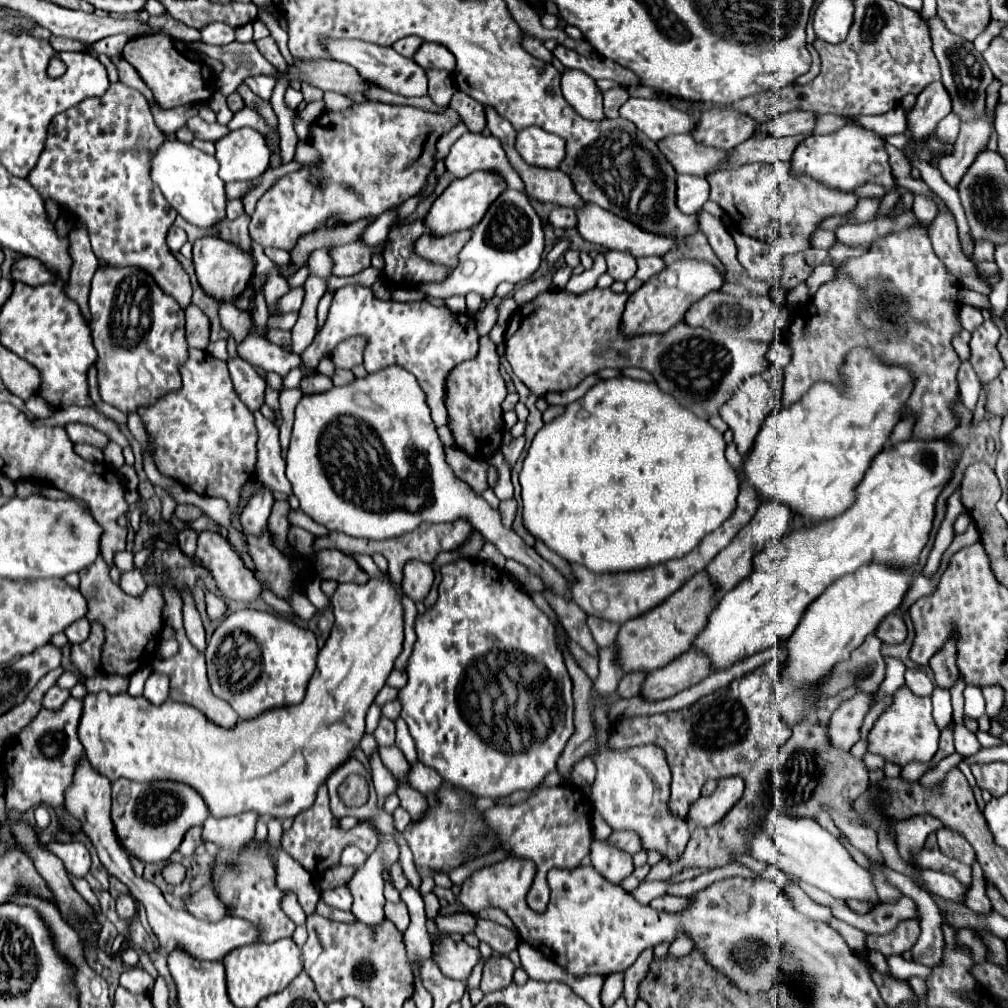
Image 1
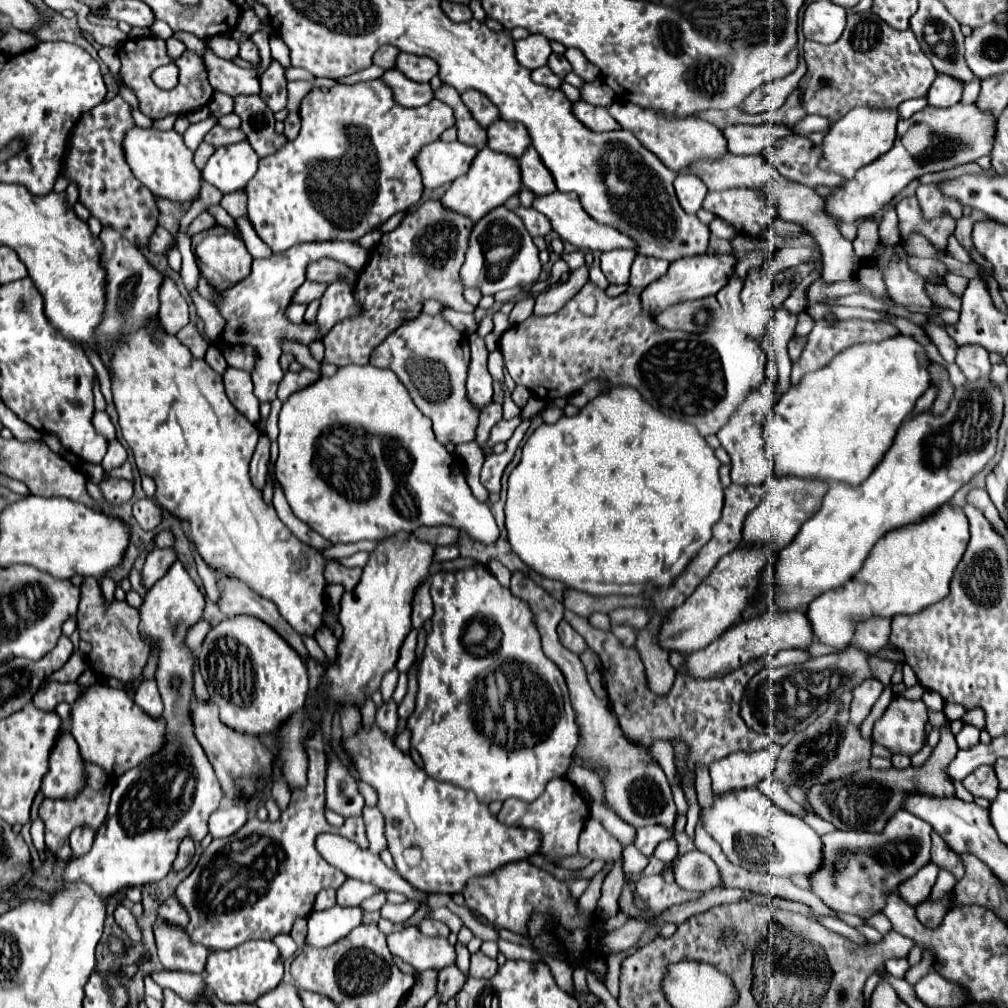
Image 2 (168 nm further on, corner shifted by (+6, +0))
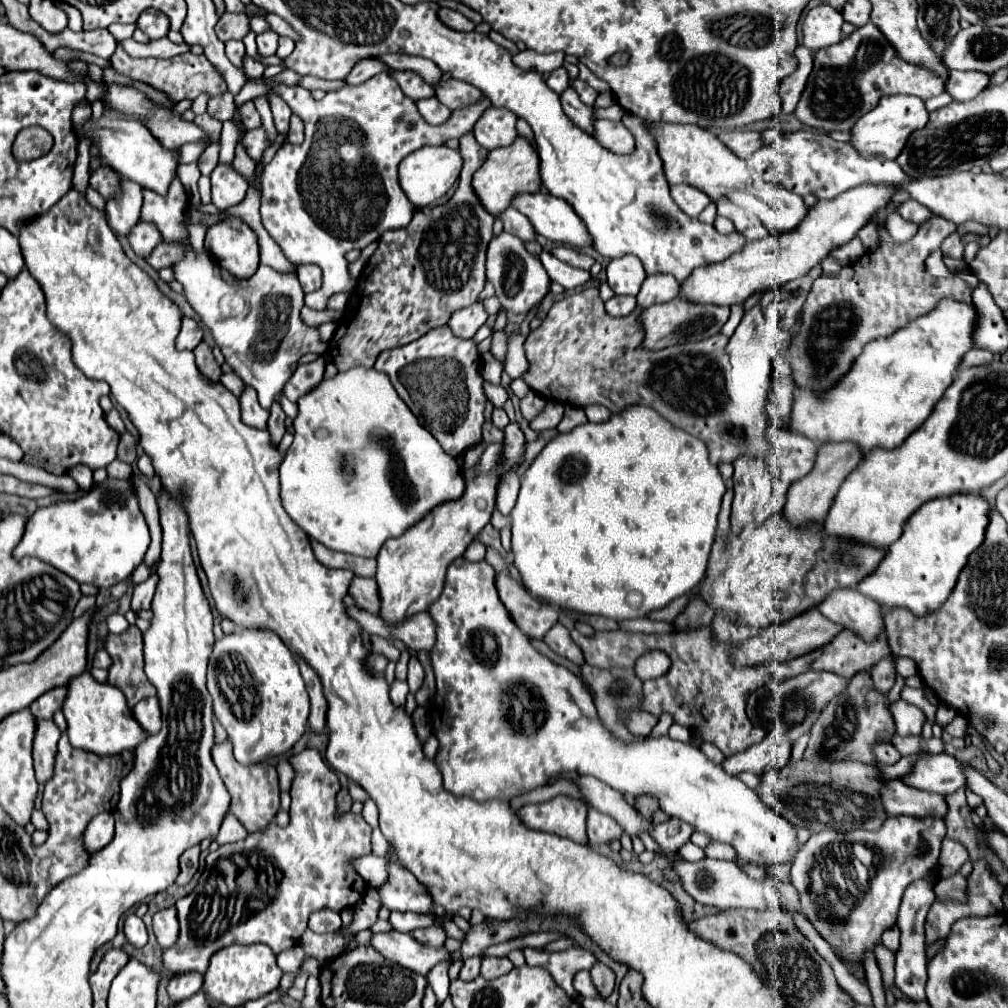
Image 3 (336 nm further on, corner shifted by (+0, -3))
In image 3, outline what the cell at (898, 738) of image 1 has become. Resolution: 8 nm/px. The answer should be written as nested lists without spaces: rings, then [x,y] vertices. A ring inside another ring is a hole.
[[[907,701],[891,703],[891,713],[895,719],[895,727],[899,735],[921,735],[921,727],[925,723],[925,715],[915,705],[909,705]]]

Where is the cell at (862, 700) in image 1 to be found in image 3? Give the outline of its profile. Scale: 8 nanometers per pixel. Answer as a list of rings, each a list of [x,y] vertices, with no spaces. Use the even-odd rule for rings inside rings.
[[[889,653],[879,663],[875,663],[871,667],[871,677],[873,677],[875,687],[881,689],[883,693],[887,693],[893,687],[895,677],[897,677],[897,671],[895,671],[895,655]]]

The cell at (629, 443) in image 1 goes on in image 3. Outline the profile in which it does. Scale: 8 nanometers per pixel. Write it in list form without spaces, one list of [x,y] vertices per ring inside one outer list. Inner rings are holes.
[[[631,405],[623,413],[611,415],[611,419],[605,423],[585,423],[585,425],[575,427],[569,433],[557,435],[553,441],[547,443],[547,447],[539,453],[533,465],[525,471],[515,509],[511,511],[513,565],[519,571],[521,583],[527,589],[527,593],[533,595],[537,601],[543,601],[551,607],[559,607],[559,609],[583,613],[583,615],[609,617],[615,621],[645,617],[651,611],[659,611],[667,607],[675,597],[689,593],[703,579],[705,569],[707,569],[709,551],[711,551],[713,537],[715,537],[717,515],[719,515],[723,493],[725,493],[725,481],[721,479],[719,469],[709,463],[709,453],[703,441],[695,439],[693,435],[687,435],[683,429],[673,427],[671,423],[661,419],[651,407]],[[629,593],[641,595],[641,603],[637,607],[633,607],[627,601]]]

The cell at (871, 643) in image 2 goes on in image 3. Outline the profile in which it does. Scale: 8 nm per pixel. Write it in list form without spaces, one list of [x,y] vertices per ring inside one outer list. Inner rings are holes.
[[[839,587],[837,591],[827,593],[817,609],[827,619],[841,623],[845,629],[857,631],[857,635],[861,635],[865,641],[873,641],[883,629],[879,603],[849,587]]]

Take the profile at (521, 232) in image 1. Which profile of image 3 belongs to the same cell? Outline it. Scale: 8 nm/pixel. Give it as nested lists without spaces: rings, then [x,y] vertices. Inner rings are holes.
[[[505,231],[499,237],[493,237],[493,241],[489,243],[487,279],[493,283],[495,297],[501,301],[501,305],[515,315],[527,315],[529,311],[537,309],[549,291],[549,275],[543,269],[541,261],[525,251],[521,239]]]

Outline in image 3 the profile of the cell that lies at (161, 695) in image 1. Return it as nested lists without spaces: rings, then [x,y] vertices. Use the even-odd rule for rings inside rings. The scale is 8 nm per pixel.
[[[155,697],[143,699],[133,707],[135,721],[147,731],[147,735],[153,735],[161,727],[161,711],[159,711],[159,701]]]

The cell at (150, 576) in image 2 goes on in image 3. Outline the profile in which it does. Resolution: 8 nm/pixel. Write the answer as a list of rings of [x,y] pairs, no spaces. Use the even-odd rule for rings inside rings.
[[[151,575],[147,581],[143,581],[141,585],[135,587],[133,591],[133,599],[131,599],[131,611],[137,613],[141,609],[151,609],[151,599],[157,587],[157,575]]]

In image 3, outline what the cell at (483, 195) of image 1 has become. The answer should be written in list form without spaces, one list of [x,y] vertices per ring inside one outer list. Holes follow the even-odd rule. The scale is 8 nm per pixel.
[[[517,137],[515,143],[503,149],[493,149],[489,151],[487,161],[483,167],[473,175],[473,189],[483,203],[483,207],[491,213],[497,215],[505,211],[513,199],[513,195],[527,191],[527,193],[537,193],[541,189],[541,177],[539,177],[539,157],[535,147],[525,139]]]

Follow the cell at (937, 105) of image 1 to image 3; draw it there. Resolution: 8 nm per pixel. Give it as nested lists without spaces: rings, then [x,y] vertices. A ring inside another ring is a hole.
[[[949,71],[949,81],[945,85],[947,93],[955,101],[975,99],[991,81],[991,75],[983,75],[981,71]]]

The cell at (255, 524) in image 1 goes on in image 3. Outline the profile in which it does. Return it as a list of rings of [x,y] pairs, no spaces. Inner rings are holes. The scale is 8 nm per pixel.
[[[275,399],[275,403],[271,405],[271,417],[269,417],[267,431],[271,433],[273,443],[279,443],[283,433],[285,433],[285,413],[283,413],[283,409],[279,405],[279,399]]]

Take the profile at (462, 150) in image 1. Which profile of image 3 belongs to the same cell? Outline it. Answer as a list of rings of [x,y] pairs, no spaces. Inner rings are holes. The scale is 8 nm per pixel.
[[[423,147],[411,155],[407,155],[407,159],[403,159],[403,163],[399,163],[399,187],[403,187],[403,193],[407,195],[407,199],[413,203],[415,209],[427,207],[431,203],[435,203],[437,199],[441,199],[457,181],[459,173],[463,167],[463,159],[459,155],[457,149],[449,149],[449,147]]]

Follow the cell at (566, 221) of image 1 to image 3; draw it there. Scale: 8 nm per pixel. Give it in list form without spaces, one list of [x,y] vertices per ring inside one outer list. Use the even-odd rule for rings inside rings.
[[[509,207],[507,211],[501,211],[497,215],[497,219],[503,223],[503,231],[523,239],[523,241],[533,241],[535,239],[535,231],[531,227],[531,223],[527,221],[525,215],[521,215],[519,211],[515,211],[513,207]]]

